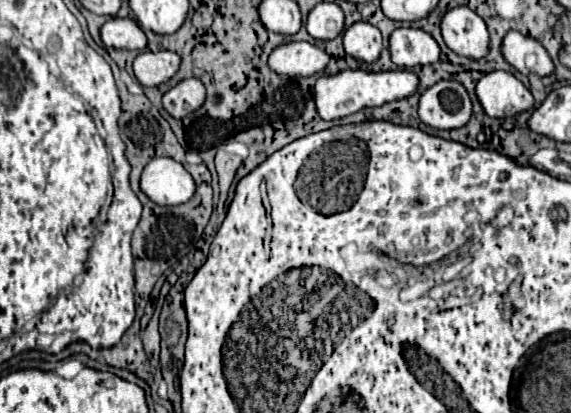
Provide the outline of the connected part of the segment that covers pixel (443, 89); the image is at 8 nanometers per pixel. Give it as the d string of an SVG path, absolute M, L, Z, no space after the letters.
M438 81L422 93L418 115L432 129L460 129L472 115L468 91L458 81Z

